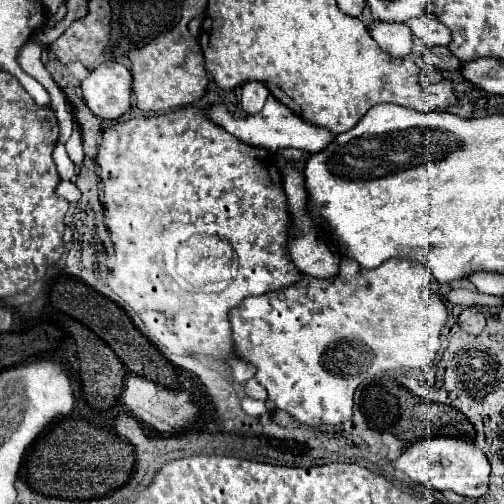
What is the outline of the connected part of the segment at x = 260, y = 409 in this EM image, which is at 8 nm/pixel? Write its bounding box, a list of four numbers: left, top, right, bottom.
[240,397,270,417]

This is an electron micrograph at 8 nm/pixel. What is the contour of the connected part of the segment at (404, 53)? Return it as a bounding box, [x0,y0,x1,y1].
[366,21,412,57]

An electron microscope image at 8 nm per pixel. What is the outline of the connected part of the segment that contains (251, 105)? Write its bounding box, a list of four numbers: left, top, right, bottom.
[242,81,268,115]

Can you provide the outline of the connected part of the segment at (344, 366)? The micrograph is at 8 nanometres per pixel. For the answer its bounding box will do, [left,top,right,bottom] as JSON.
[230,257,448,425]

